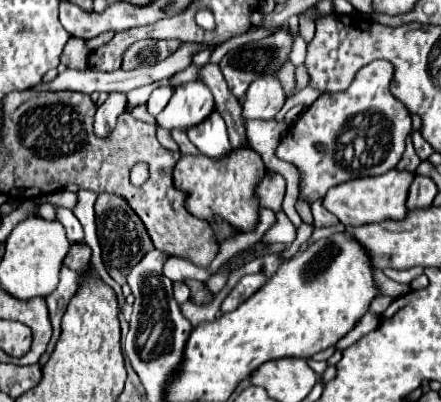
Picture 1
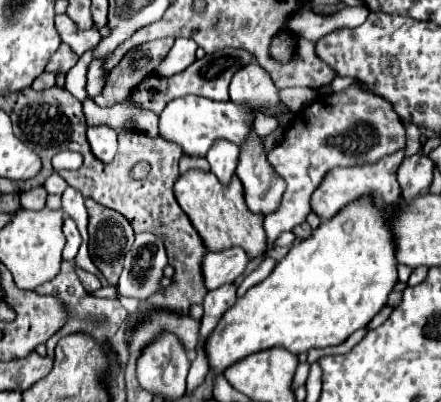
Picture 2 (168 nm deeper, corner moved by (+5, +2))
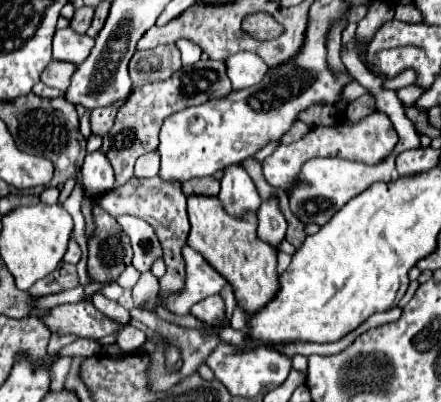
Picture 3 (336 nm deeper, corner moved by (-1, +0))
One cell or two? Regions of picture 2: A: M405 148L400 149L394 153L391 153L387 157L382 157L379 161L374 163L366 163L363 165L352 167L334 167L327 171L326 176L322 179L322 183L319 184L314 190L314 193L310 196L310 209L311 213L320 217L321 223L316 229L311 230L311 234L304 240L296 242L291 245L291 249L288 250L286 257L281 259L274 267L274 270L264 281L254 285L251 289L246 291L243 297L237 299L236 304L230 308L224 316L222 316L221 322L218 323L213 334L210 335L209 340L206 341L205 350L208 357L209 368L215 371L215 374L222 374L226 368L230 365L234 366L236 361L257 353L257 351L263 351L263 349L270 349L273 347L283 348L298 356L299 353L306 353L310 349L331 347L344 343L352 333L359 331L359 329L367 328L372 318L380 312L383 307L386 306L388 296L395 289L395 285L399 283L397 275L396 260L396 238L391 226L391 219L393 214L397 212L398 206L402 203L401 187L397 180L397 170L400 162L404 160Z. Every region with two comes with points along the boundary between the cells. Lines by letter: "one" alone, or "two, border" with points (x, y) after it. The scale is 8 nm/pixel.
A: two, border (397, 207), (395, 205), (381, 205), (367, 193), (342, 206), (328, 220), (321, 222)

